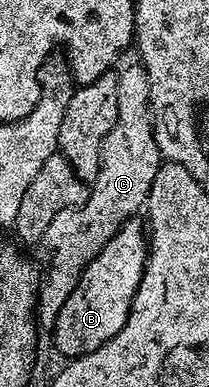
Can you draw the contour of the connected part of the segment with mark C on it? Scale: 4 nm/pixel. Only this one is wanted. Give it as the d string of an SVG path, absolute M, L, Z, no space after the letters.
M140 64L125 66L117 74L117 119L103 140L101 163L87 200L78 206L63 208L63 212L47 224L47 232L39 243L40 249L45 249L45 266L43 262L35 313L42 331L52 331L59 308L63 308L67 296L75 292L75 284L79 284L79 276L83 276L87 264L103 252L107 240L115 236L121 225L148 203L151 184L162 161L153 135L153 116L149 113L147 72Z

